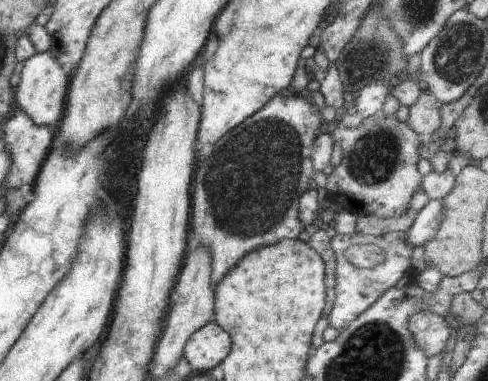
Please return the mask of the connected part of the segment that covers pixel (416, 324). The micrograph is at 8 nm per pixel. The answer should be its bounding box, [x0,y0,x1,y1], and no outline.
[408,309,453,357]

